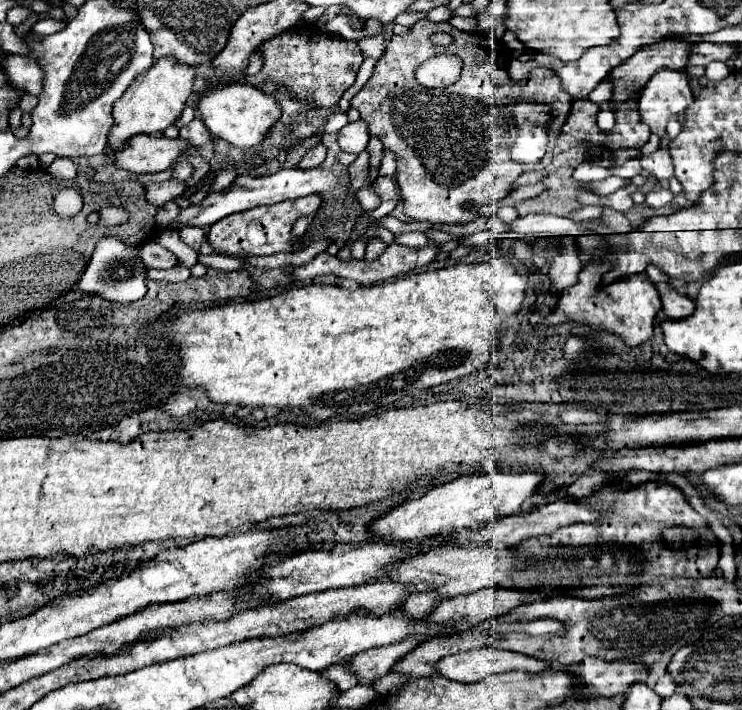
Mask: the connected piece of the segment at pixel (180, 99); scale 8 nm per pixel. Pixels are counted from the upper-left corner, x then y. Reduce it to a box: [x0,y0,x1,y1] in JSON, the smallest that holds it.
[109,58,195,150]

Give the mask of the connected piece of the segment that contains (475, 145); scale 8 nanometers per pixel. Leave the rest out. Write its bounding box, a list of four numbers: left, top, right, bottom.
[351,20,573,224]

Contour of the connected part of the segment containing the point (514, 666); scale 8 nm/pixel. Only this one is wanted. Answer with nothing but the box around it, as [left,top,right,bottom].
[437,648,551,682]

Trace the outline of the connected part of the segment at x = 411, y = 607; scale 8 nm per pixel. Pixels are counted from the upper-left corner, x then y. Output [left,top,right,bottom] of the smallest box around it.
[401,592,441,618]

